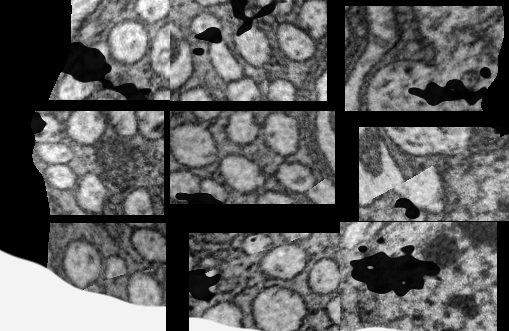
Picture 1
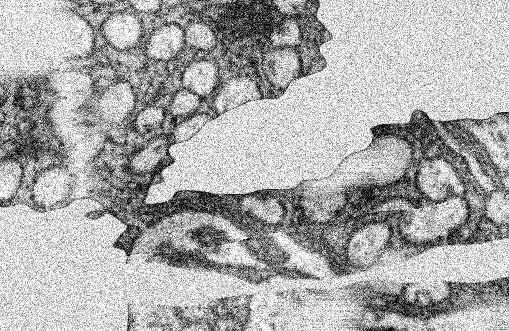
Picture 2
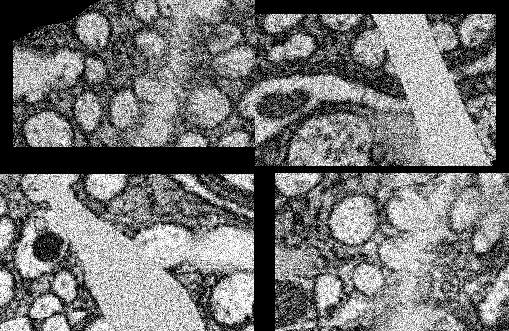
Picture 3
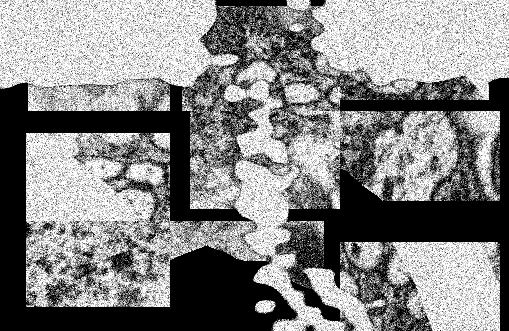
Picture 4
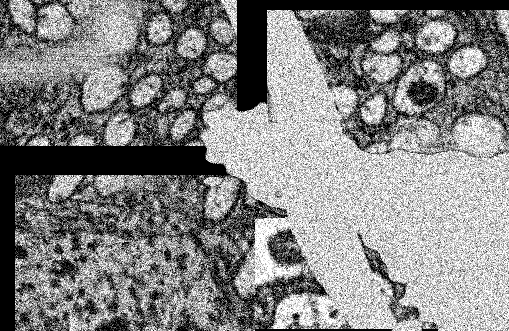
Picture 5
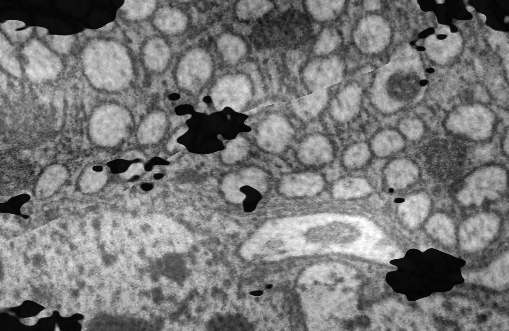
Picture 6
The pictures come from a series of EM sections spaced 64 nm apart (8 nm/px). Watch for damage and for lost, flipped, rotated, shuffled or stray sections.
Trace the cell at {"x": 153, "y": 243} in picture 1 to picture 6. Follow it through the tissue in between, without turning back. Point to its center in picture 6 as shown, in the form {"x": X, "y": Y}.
{"x": 195, "y": 72}

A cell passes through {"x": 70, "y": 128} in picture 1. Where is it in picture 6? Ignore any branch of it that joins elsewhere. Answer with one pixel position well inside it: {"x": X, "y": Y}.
{"x": 325, "y": 2}

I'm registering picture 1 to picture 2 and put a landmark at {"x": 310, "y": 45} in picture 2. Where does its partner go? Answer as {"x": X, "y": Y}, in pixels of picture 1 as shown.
{"x": 143, "y": 74}

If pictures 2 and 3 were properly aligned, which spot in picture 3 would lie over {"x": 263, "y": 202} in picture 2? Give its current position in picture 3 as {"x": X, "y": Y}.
{"x": 288, "y": 44}

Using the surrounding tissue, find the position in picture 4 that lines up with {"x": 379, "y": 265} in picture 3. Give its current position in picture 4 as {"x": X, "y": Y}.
{"x": 321, "y": 92}

